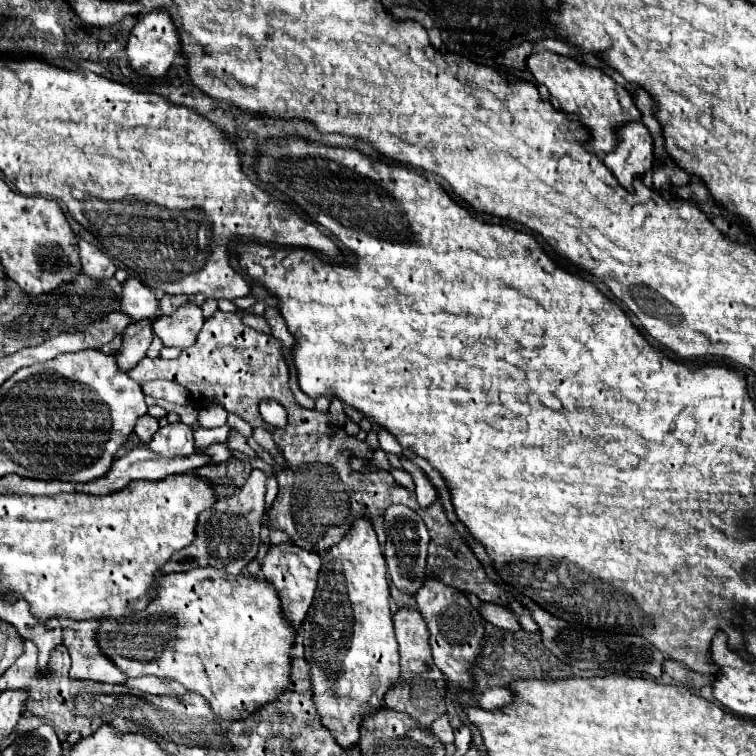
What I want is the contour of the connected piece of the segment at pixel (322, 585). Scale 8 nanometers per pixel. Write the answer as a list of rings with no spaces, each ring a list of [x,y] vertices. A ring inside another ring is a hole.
[[[356,518],[346,536],[322,554],[322,570],[318,576],[318,588],[310,610],[304,616],[300,636],[304,640],[306,654],[312,668],[312,690],[320,720],[334,734],[342,748],[352,748],[358,742],[358,730],[364,712],[376,712],[384,704],[384,694],[392,682],[400,676],[398,642],[392,626],[392,612],[388,602],[388,572],[386,560],[376,538],[376,532],[368,518]]]

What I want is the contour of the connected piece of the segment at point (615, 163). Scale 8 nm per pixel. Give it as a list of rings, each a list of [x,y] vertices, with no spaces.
[[[628,122],[616,128],[616,146],[604,156],[604,164],[626,190],[632,190],[632,178],[652,169],[653,149],[648,128],[642,122]]]

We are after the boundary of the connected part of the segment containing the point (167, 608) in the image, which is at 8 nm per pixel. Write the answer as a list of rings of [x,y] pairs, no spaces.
[[[198,566],[188,572],[160,576],[160,592],[156,592],[156,600],[152,600],[142,612],[102,620],[98,628],[98,644],[128,678],[152,674],[178,680],[186,690],[202,694],[218,716],[240,720],[252,716],[252,712],[262,706],[276,702],[288,688],[292,670],[290,652],[296,644],[298,630],[286,620],[280,606],[276,588],[268,580],[250,574],[230,576],[214,566]]]

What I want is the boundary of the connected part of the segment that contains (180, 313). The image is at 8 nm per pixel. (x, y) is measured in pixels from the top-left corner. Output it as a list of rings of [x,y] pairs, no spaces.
[[[186,302],[180,308],[176,308],[174,314],[158,316],[152,322],[152,330],[164,342],[164,346],[188,348],[194,344],[202,324],[202,308],[196,302]]]

